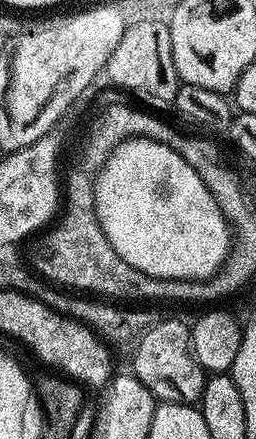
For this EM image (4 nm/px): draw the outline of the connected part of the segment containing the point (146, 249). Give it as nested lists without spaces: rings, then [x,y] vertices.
[[[128,138],[117,143],[112,153],[106,158],[104,167],[99,170],[95,190],[96,221],[99,222],[103,234],[114,248],[114,252],[118,252],[118,256],[122,256],[122,260],[126,260],[126,264],[130,264],[130,268],[138,268],[138,272],[146,272],[146,276],[158,276],[166,280],[182,280],[183,282],[207,282],[219,270],[225,269],[230,251],[234,246],[234,235],[228,222],[224,219],[224,213],[218,208],[210,188],[206,188],[206,184],[202,184],[202,176],[198,176],[198,172],[194,172],[194,168],[190,168],[190,164],[186,164],[186,160],[182,160],[182,156],[178,152],[174,152],[174,148],[168,148],[166,144],[144,138]]]

